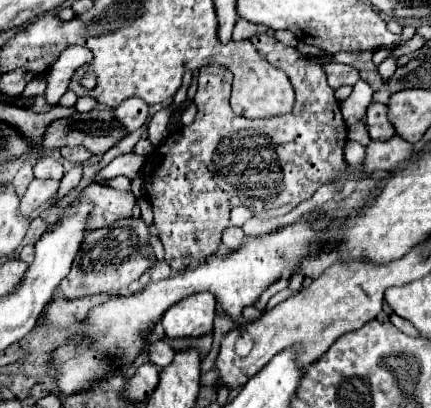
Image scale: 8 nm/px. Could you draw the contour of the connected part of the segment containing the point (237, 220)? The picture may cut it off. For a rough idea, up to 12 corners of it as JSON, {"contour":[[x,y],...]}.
{"contour":[[245,206],[231,210],[231,226],[243,226],[251,218]]}

